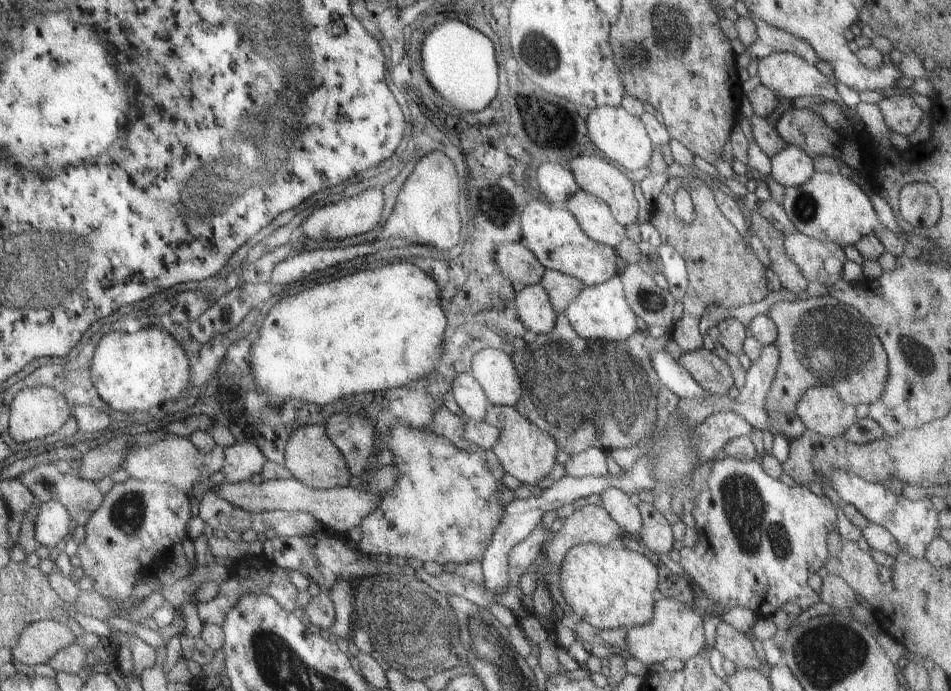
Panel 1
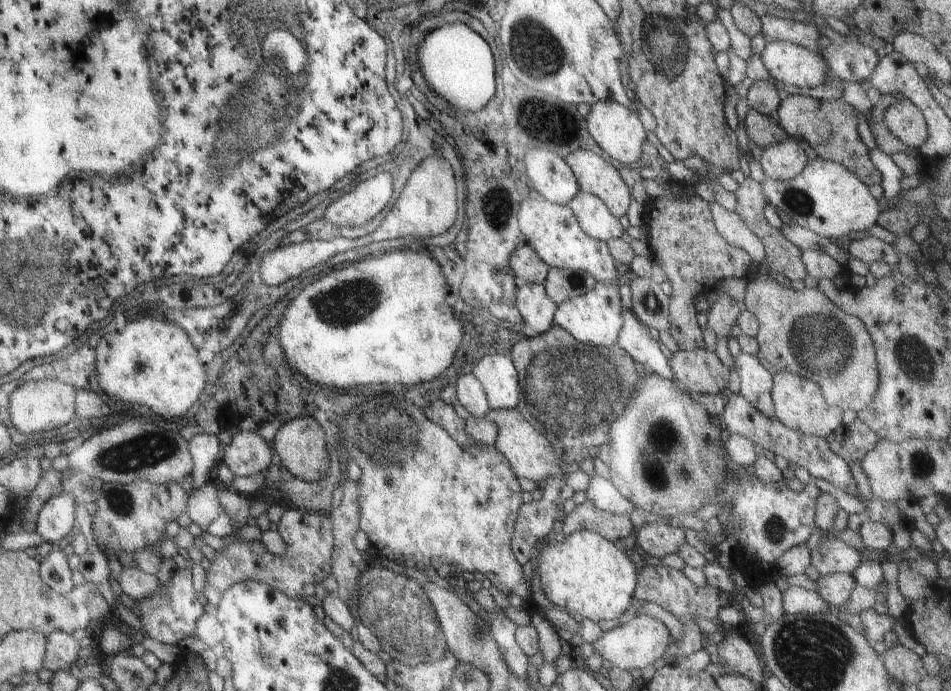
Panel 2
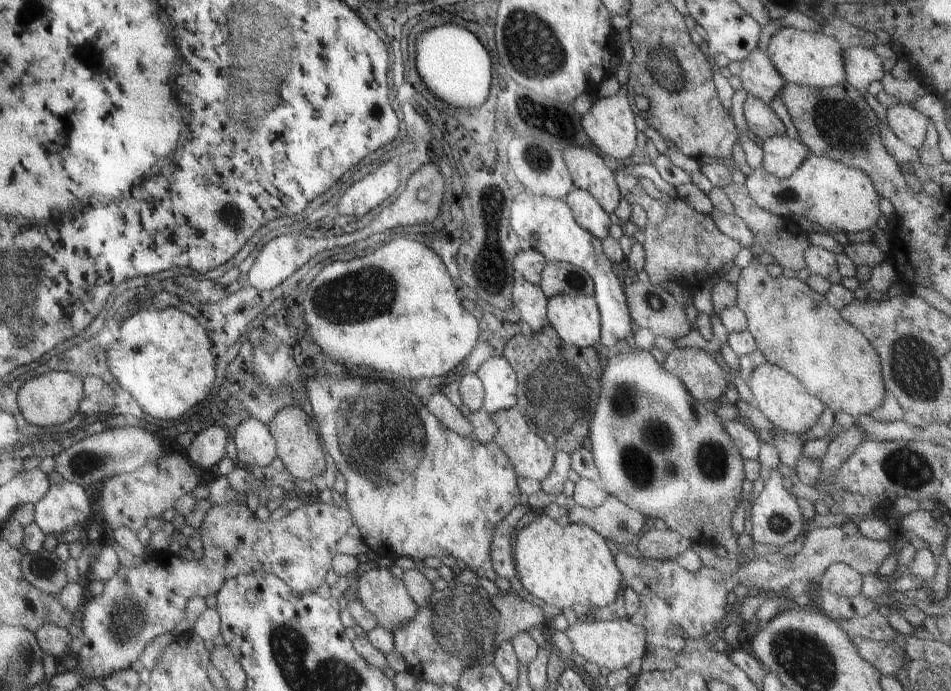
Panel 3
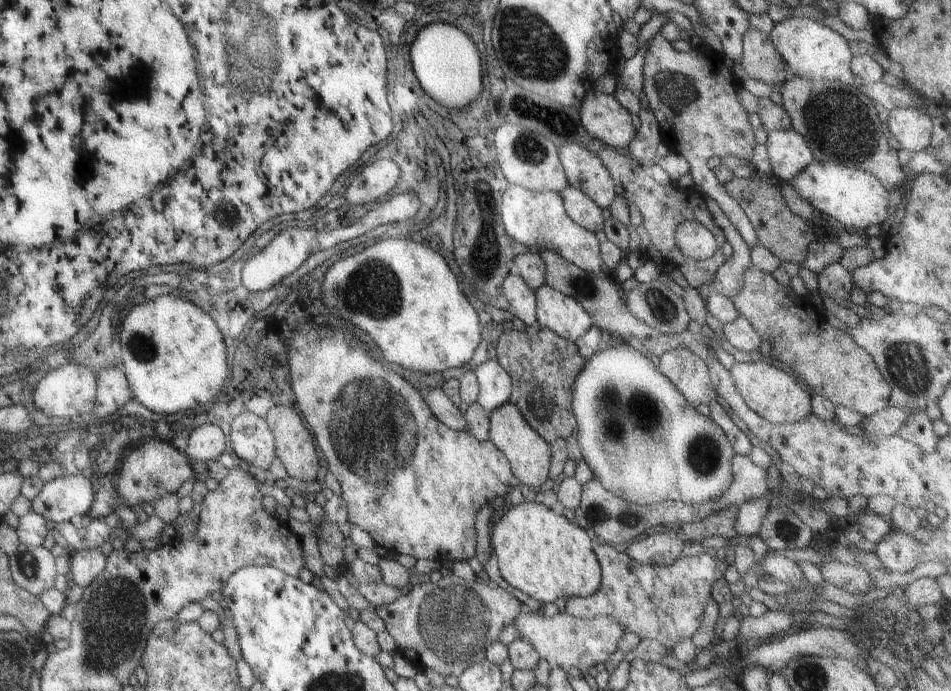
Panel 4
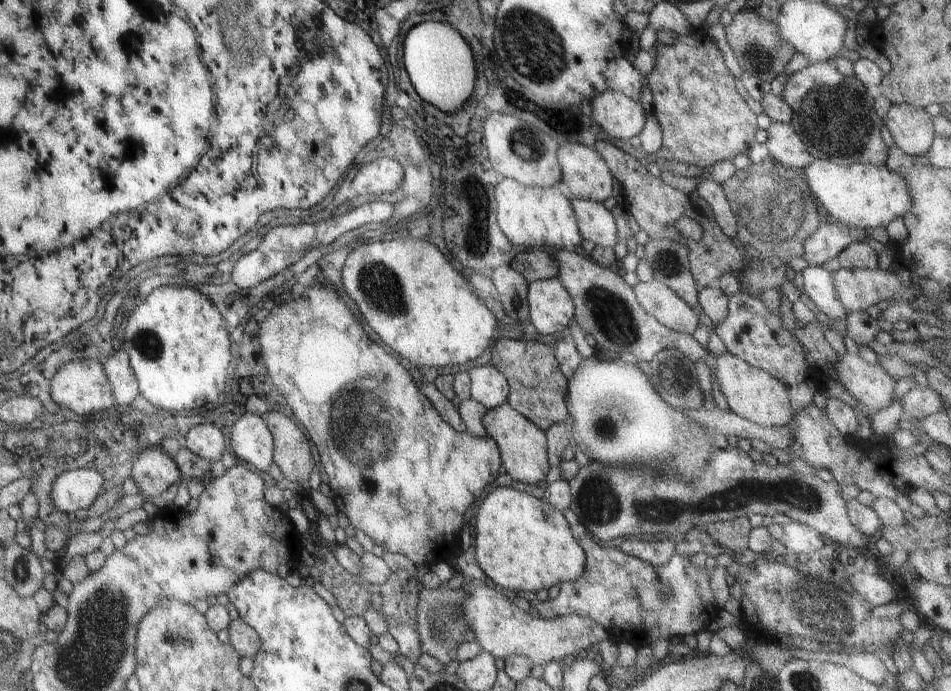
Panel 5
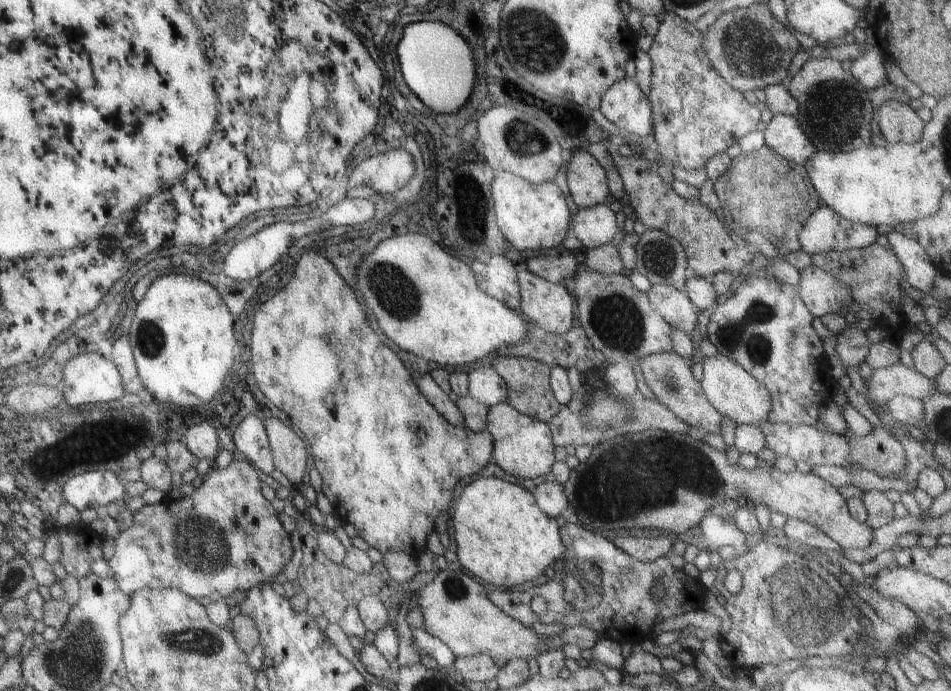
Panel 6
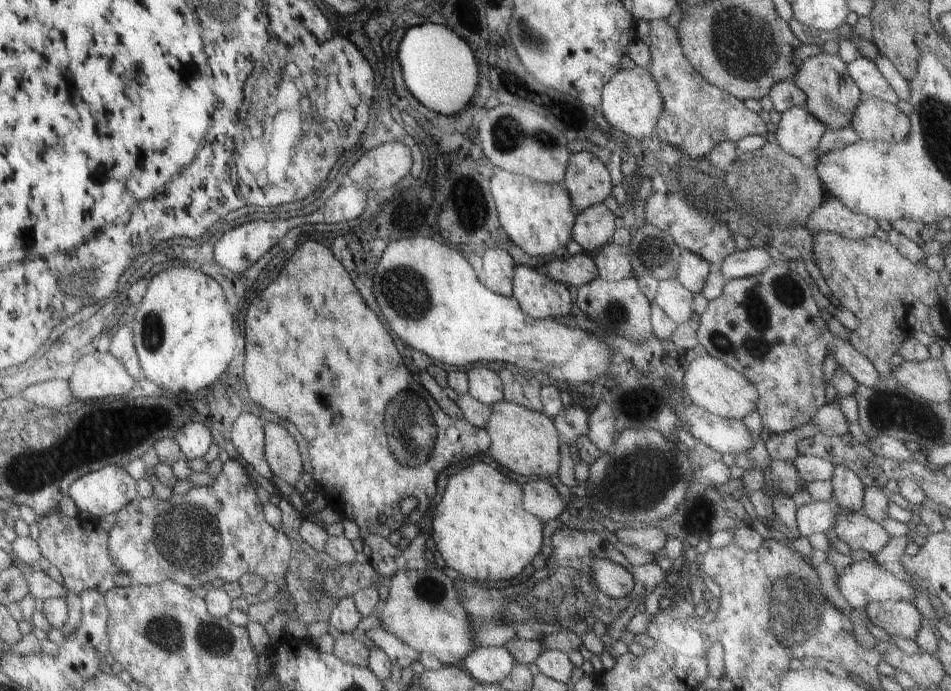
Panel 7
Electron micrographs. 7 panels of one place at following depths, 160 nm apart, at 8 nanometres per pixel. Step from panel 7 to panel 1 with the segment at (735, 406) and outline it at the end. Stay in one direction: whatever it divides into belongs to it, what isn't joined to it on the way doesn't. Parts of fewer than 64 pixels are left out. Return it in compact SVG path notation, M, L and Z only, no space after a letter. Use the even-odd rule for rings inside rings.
M811 387L799 397L794 413L805 429L829 438L841 437L857 420L855 407L838 399L833 387Z

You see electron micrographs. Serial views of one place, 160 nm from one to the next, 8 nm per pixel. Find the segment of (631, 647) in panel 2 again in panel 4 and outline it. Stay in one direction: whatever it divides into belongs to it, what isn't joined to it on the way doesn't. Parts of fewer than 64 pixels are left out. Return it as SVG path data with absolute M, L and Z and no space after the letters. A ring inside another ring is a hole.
M528 612L517 615L511 624L519 630L522 641L527 641L537 651L540 659L546 660L552 667L564 670L575 666L584 672L589 666L604 663L609 655L617 651L617 642L623 636L624 627L609 617L579 618L567 613L558 613L548 617L542 612Z

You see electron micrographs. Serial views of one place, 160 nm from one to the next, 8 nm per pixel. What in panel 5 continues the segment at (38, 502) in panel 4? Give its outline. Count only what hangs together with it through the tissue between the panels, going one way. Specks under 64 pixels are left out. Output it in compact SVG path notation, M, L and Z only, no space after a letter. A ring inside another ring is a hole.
M93 468L67 470L51 486L51 502L60 512L87 509L103 491L103 476Z

